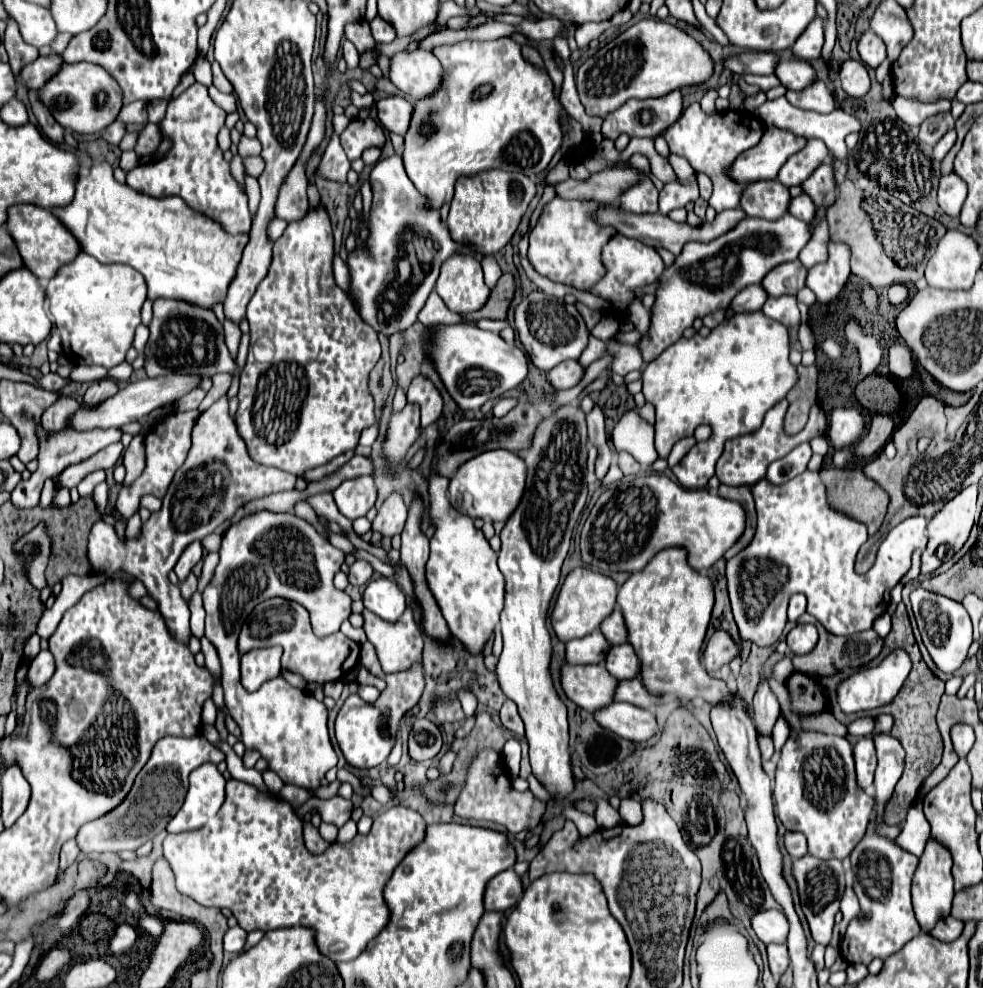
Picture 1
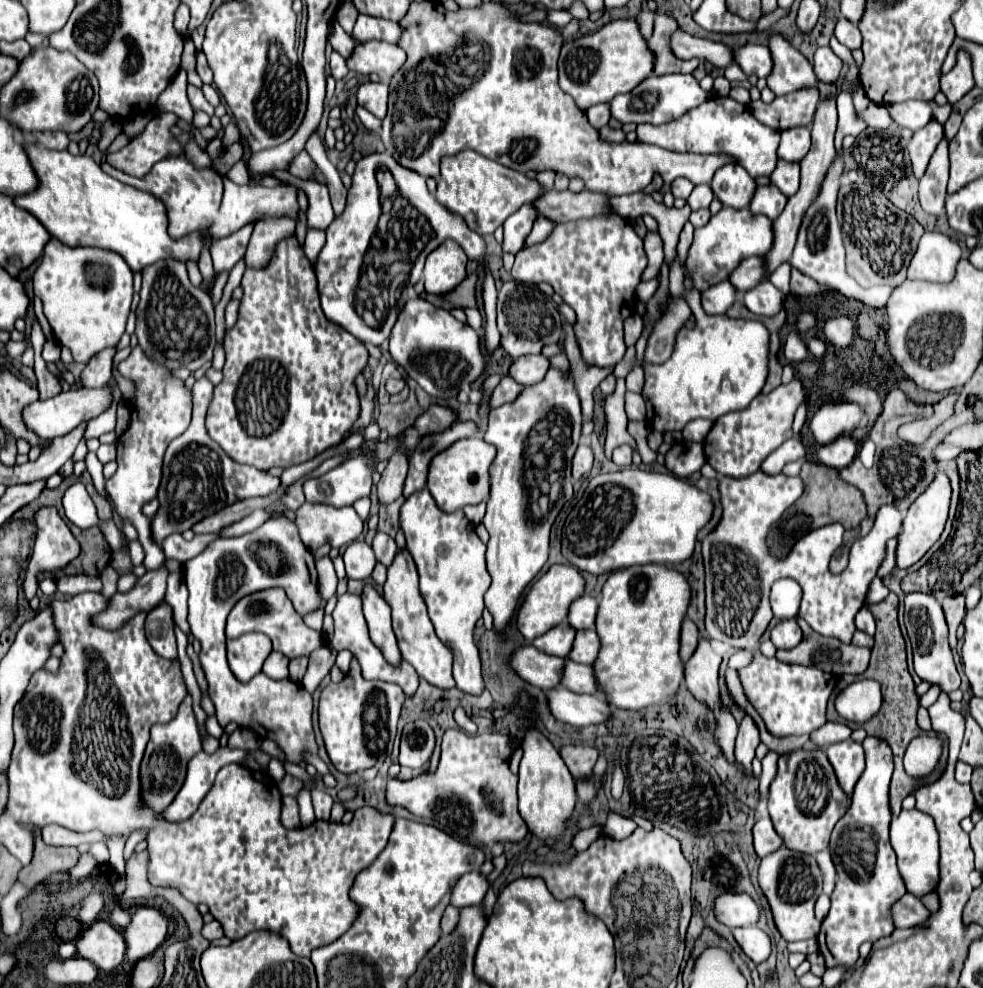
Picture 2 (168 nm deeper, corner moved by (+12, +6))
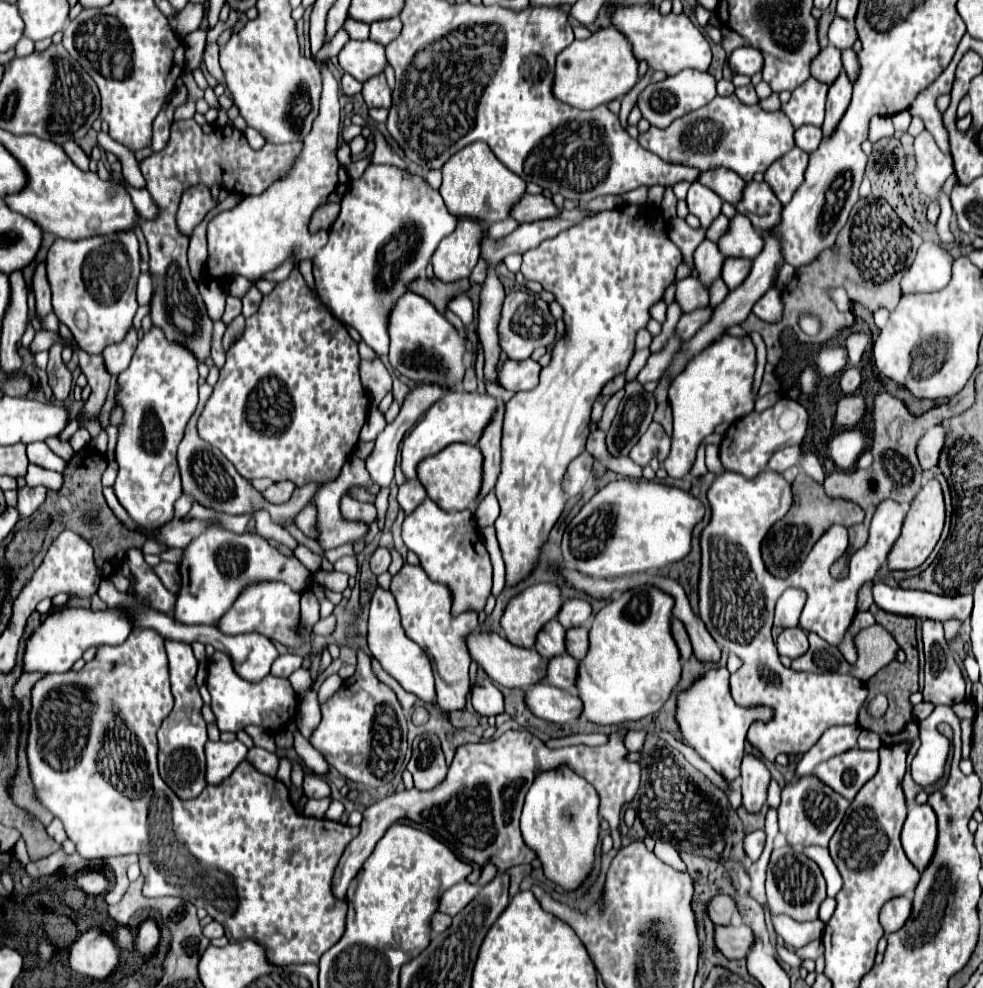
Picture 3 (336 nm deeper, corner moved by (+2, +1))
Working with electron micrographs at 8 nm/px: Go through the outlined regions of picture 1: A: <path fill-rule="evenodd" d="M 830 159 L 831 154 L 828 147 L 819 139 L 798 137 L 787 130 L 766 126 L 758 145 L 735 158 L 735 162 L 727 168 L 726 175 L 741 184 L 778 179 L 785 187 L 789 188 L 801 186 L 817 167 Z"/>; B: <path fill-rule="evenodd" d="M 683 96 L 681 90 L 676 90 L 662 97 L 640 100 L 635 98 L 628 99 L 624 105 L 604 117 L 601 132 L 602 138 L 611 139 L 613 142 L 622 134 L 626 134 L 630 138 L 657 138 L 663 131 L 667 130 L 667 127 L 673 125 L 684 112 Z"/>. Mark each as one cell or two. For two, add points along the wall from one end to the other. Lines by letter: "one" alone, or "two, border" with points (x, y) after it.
A: two, border (806, 138), (802, 148), (795, 152), (780, 167), (777, 178)
B: one

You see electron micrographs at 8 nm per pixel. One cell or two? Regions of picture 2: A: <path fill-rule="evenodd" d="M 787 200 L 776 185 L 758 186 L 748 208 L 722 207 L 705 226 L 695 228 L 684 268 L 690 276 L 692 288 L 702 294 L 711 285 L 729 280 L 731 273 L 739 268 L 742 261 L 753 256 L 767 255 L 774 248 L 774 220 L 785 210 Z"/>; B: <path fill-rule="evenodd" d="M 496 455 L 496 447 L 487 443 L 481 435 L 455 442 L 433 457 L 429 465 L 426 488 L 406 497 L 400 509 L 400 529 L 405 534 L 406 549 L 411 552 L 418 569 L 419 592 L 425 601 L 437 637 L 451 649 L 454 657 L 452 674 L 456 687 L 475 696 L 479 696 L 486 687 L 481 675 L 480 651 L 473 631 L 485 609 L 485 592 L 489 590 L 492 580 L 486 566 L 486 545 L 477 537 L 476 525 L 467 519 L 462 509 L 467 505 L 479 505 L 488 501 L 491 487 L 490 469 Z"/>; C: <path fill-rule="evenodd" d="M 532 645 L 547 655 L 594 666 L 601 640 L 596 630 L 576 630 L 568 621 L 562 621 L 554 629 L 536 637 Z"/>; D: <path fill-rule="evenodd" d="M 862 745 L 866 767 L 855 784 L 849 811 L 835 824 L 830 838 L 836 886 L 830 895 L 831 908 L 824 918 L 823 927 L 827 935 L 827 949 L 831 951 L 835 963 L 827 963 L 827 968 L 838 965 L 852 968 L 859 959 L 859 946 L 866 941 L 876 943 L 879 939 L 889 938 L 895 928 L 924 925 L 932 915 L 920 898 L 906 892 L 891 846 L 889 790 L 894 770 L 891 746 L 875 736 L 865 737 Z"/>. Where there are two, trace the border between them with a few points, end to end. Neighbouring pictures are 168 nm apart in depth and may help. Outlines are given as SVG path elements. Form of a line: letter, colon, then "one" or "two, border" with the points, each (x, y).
A: two, border (747, 208), (754, 213), (769, 216), (773, 220)
B: two, border (425, 488), (441, 509), (447, 512), (461, 510)
C: two, border (577, 630), (572, 644), (567, 658)
D: two, border (906, 892), (891, 908), (892, 921), (896, 927)

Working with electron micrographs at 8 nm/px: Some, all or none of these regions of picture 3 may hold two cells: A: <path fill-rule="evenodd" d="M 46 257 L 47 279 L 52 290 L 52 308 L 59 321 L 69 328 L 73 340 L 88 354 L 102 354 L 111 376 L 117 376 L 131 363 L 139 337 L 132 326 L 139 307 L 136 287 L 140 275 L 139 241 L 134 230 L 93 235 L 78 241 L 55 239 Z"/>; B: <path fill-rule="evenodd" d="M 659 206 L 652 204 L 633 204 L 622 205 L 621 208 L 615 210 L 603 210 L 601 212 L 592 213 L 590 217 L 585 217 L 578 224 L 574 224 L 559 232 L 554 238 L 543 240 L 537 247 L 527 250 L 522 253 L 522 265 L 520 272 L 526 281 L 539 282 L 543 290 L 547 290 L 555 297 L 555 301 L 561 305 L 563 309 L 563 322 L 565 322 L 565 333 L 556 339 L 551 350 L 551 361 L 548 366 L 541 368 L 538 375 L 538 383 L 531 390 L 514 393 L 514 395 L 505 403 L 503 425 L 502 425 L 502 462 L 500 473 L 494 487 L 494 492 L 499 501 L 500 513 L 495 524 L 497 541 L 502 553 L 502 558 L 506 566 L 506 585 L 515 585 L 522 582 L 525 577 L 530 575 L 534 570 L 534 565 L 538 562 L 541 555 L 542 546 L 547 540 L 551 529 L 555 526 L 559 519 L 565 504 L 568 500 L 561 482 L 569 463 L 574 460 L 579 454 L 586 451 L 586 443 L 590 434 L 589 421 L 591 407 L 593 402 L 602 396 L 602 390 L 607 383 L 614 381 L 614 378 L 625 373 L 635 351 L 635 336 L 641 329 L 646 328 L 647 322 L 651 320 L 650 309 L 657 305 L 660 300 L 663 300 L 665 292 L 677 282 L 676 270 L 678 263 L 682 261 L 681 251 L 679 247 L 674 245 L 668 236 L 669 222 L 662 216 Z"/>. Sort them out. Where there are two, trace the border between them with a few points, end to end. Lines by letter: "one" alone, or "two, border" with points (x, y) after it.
A: two, border (132, 326), (119, 341), (110, 342), (101, 351), (102, 353)
B: one

